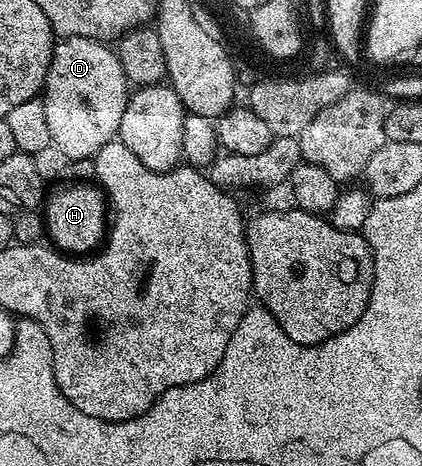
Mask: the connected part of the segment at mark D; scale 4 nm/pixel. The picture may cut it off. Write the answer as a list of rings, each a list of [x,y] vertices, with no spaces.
[[[78,36],[58,39],[43,89],[52,147],[69,160],[96,156],[108,140],[117,136],[130,95],[131,85],[123,74],[123,66],[108,43]]]

